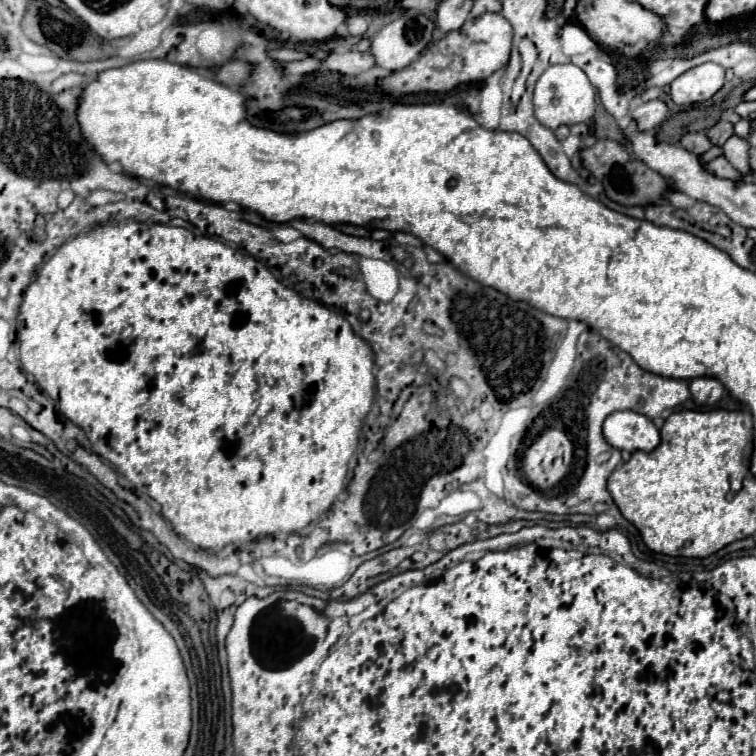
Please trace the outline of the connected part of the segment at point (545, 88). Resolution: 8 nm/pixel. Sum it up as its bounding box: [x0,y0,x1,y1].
[534,65,596,129]

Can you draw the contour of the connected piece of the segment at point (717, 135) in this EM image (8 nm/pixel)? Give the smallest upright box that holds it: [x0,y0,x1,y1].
[708,121,733,145]

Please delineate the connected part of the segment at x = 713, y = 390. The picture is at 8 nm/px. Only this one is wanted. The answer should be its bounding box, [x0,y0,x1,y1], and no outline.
[690,377,724,405]

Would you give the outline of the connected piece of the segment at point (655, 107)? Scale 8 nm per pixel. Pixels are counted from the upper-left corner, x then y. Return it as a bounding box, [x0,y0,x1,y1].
[632,99,668,131]

